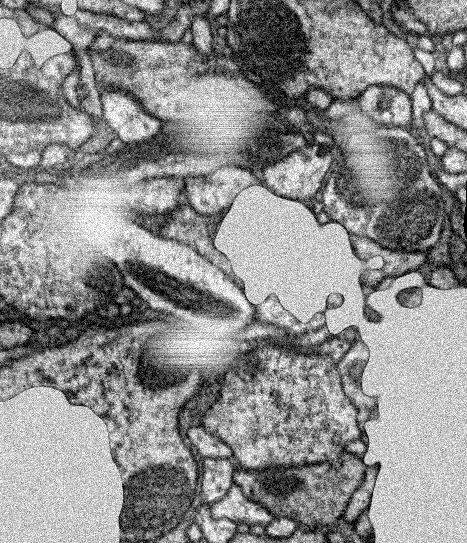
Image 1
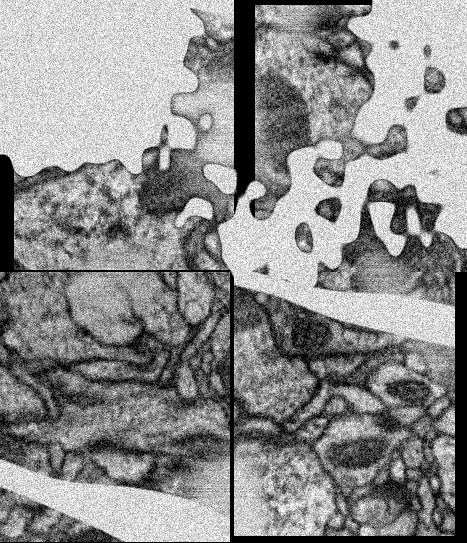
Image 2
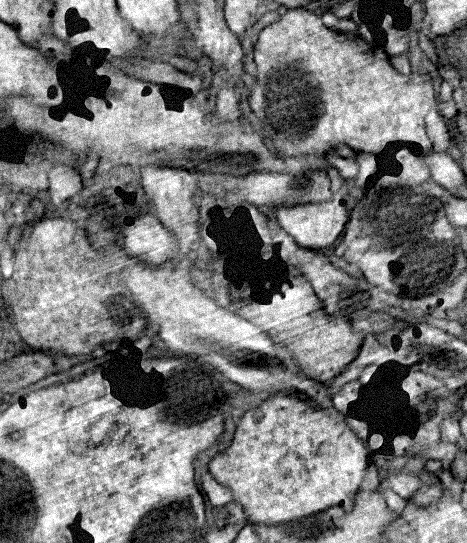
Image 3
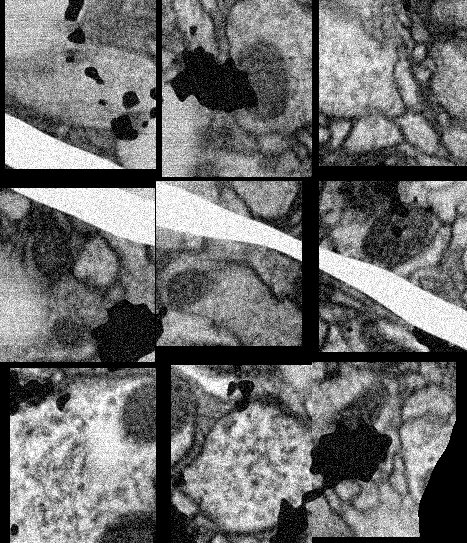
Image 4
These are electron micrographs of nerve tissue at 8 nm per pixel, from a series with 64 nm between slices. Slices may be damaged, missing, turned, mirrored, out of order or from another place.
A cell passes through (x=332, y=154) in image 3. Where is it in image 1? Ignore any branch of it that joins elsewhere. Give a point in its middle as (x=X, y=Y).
(x=358, y=117)

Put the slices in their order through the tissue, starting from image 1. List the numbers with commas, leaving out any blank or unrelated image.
1, 2, 3, 4

